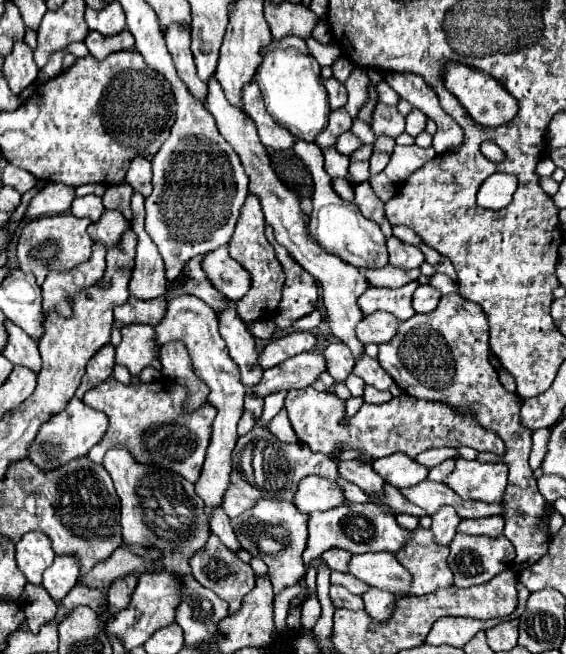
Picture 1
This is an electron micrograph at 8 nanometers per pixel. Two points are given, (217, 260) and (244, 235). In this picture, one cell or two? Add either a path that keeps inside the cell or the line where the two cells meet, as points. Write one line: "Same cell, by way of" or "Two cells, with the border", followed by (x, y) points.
Two cells, with the border (229, 246), (230, 255), (238, 260), (238, 263), (250, 273), (251, 277), (251, 287), (248, 294), (240, 302), (236, 302)

